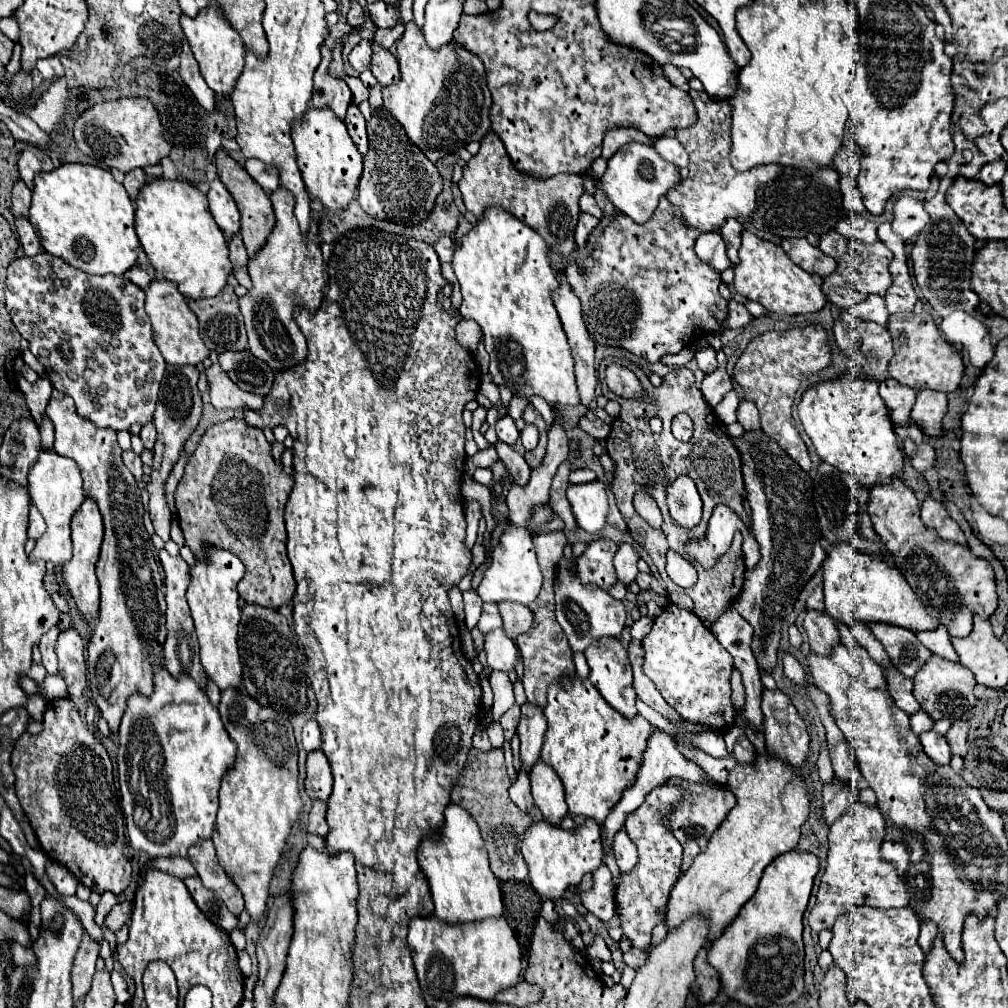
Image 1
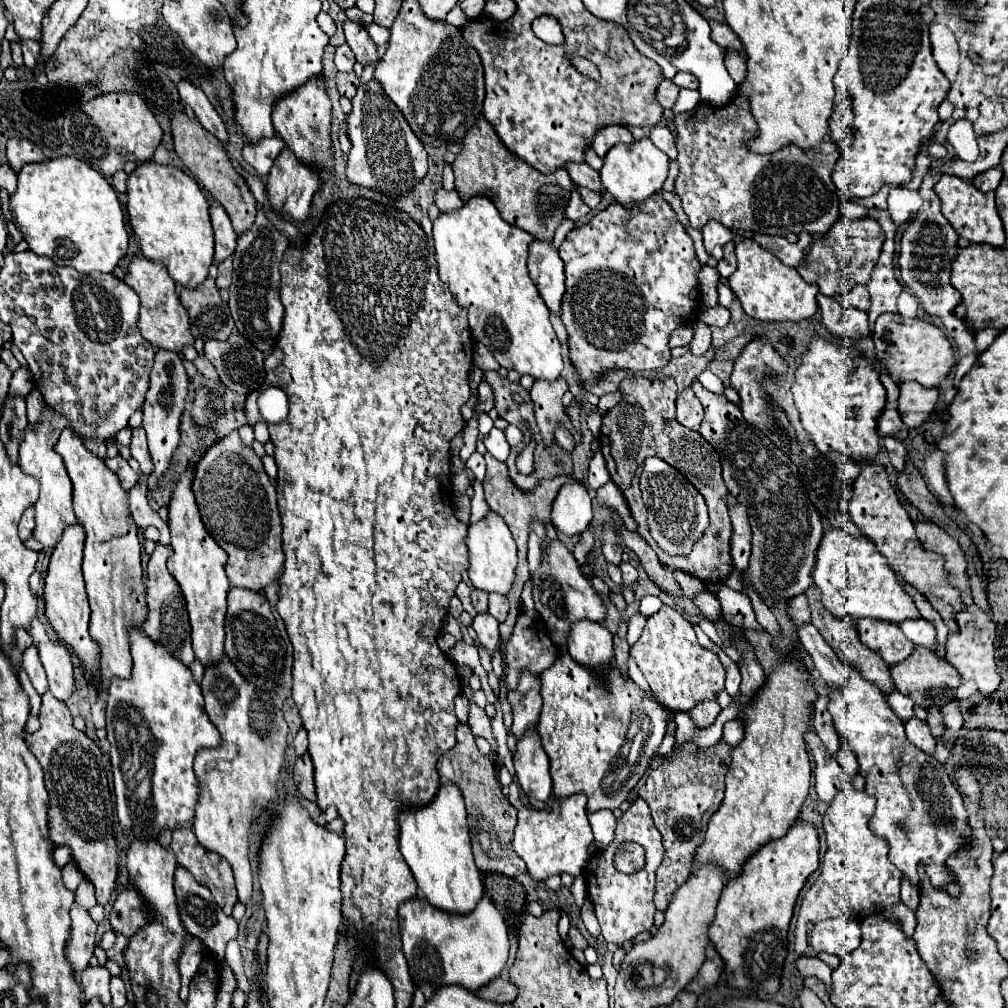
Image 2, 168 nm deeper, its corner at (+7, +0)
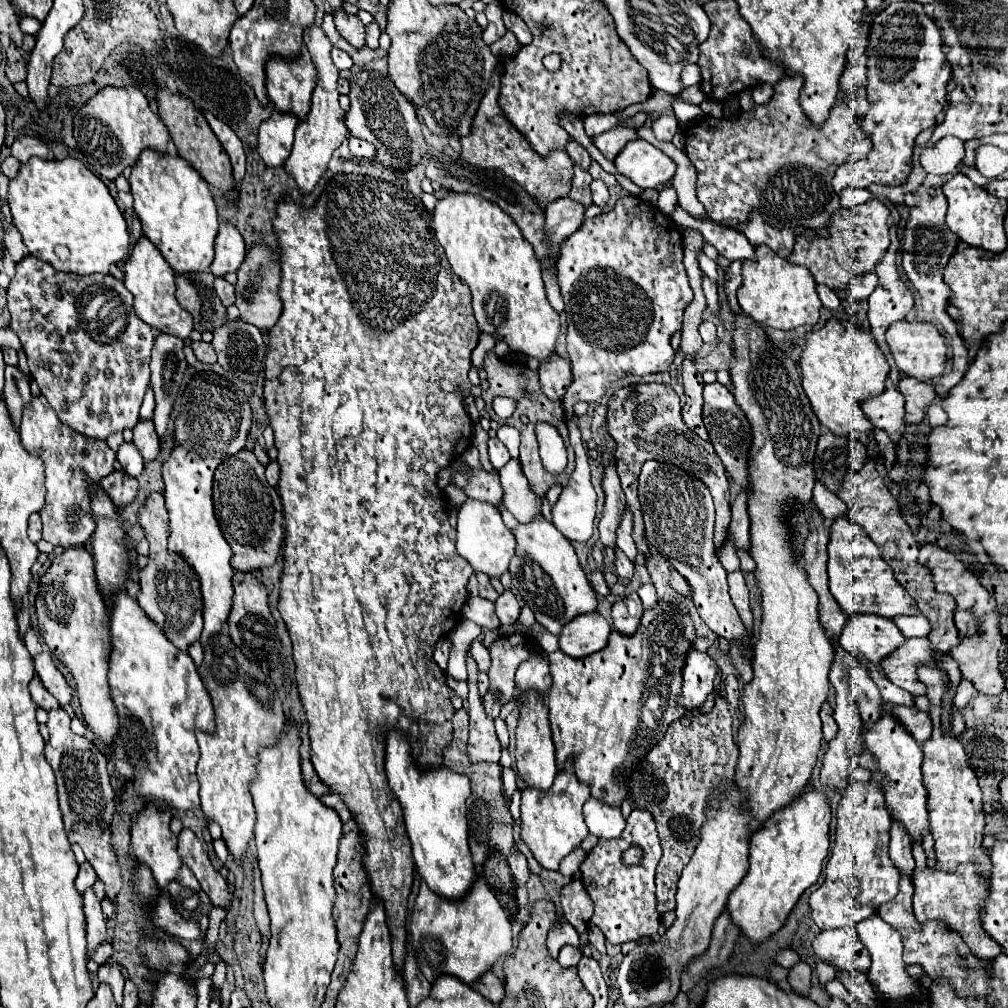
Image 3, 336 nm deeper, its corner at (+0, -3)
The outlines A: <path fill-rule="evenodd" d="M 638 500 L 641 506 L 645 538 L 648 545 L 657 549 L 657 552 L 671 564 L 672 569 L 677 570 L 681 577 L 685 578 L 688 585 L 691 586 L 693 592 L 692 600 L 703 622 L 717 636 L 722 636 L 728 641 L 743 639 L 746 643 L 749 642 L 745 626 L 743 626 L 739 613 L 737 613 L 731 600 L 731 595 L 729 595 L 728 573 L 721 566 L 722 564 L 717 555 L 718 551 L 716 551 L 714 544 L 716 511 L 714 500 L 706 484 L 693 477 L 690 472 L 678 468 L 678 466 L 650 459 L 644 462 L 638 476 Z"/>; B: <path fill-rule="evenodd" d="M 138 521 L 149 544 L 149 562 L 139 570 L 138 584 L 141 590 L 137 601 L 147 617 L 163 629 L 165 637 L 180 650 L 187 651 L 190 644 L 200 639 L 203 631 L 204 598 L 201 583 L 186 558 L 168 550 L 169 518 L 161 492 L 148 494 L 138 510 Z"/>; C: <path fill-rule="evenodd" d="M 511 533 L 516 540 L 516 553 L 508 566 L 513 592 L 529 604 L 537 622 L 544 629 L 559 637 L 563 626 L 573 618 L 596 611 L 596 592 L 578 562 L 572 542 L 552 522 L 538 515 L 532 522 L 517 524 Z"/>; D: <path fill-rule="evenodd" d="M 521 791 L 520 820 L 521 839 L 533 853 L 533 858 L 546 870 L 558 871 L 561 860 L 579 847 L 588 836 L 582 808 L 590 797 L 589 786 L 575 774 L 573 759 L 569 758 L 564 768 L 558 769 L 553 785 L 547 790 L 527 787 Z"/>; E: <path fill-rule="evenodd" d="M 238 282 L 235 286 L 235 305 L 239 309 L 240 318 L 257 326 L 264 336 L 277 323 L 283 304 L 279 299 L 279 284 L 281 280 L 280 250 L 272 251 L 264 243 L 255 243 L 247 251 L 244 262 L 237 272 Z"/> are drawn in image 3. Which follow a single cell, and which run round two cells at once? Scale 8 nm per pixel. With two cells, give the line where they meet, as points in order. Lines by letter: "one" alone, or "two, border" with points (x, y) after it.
A: one
B: one
C: one
D: one
E: one

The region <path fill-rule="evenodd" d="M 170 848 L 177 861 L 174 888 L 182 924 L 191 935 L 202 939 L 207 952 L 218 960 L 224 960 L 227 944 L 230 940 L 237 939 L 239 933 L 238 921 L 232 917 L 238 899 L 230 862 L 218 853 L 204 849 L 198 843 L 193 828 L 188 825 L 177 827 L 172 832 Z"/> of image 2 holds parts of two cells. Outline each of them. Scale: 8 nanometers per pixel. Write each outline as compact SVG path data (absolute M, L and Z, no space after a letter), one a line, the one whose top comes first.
M188 825L177 827L175 831L172 832L170 848L174 852L174 856L176 856L177 866L184 867L189 873L192 873L192 876L200 885L208 887L222 911L224 911L226 915L232 916L232 911L238 899L230 862L222 858L218 853L204 849L204 847L198 843L198 839L193 833L193 828Z
M177 866L174 877L174 888L176 892L178 910L182 918L182 924L191 935L196 935L202 939L210 952L218 958L224 960L225 949L230 940L237 939L239 933L238 921L232 916L226 915L216 903L208 887L200 885L196 879L184 867Z

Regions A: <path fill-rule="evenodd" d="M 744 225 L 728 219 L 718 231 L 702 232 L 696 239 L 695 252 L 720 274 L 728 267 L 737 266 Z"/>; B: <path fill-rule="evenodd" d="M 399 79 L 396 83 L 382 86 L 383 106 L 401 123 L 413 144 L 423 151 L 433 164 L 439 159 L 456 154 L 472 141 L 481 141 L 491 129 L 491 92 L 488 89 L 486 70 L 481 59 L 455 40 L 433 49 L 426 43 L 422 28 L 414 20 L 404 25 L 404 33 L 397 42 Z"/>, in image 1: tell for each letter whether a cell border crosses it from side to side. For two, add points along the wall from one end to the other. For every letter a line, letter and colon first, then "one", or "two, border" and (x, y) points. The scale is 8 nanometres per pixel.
A: two, border (719, 231), (725, 246), (726, 255), (732, 265)
B: one

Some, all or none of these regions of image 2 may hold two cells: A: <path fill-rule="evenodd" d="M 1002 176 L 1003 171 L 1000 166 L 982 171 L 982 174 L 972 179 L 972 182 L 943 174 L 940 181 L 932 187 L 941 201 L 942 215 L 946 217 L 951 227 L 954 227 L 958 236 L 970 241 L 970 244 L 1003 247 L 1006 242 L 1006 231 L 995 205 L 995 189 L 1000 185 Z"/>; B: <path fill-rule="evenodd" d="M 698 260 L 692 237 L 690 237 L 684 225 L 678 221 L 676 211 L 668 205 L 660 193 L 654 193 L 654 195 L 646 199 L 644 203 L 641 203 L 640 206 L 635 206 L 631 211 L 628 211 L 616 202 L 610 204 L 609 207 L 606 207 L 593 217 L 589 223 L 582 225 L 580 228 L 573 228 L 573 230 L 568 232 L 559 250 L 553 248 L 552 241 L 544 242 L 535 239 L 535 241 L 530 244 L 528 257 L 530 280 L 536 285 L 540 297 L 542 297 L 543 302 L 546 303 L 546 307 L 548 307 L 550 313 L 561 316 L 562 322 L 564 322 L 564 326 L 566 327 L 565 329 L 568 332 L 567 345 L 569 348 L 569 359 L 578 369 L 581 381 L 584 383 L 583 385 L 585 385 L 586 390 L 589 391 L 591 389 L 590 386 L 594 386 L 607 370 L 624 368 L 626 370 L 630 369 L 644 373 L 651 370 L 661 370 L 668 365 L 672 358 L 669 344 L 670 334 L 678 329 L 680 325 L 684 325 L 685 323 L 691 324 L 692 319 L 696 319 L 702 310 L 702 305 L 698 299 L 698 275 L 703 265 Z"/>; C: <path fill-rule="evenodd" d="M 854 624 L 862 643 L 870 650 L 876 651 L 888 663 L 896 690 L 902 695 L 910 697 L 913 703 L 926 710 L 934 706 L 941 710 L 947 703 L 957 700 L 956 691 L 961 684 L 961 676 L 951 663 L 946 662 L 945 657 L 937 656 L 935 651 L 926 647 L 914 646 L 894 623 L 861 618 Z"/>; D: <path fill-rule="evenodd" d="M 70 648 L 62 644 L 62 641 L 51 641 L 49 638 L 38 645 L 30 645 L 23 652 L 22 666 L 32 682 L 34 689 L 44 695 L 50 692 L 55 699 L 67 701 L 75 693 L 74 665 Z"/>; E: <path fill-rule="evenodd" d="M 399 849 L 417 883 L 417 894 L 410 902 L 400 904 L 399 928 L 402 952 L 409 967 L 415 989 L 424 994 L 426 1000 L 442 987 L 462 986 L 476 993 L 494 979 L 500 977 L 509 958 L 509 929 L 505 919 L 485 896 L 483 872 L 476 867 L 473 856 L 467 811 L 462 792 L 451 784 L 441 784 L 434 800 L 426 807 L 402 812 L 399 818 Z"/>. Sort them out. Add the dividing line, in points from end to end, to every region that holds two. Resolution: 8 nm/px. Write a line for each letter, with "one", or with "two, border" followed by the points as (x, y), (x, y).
A: two, border (970, 182), (983, 192), (994, 192)
B: two, border (559, 250), (558, 254), (564, 267), (565, 288), (560, 304), (561, 315)
C: two, border (915, 646), (903, 660), (890, 666)
D: two, border (37, 646), (38, 657), (45, 671), (49, 691)
E: two, border (418, 895), (425, 898), (436, 908), (455, 914), (470, 912), (484, 895)

